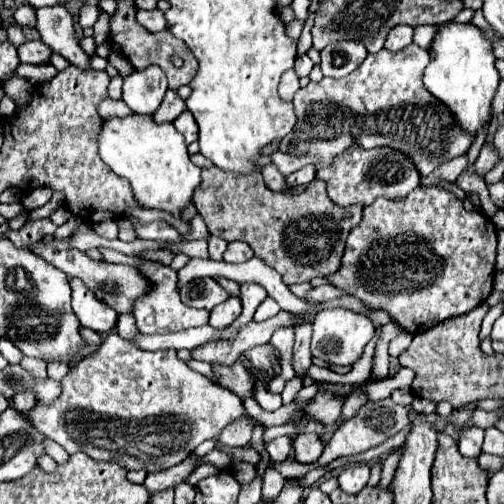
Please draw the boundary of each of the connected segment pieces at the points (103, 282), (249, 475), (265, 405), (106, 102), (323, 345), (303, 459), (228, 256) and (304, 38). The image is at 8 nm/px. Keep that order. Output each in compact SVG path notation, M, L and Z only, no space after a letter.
M52 239L52 241L38 241L36 245L30 247L30 251L34 251L38 257L42 257L44 261L52 263L54 267L58 267L60 271L64 271L68 277L78 277L82 279L92 291L94 295L108 303L112 309L116 309L118 313L130 313L132 311L132 303L134 299L138 299L144 291L148 291L146 279L140 275L140 271L136 267L122 267L122 265L110 265L110 263L98 263L92 261L86 253L72 249L68 239Z
M238 463L234 465L234 475L240 483L250 483L256 477L256 467L250 463Z
M258 373L258 389L254 393L254 399L260 403L260 407L264 411L276 411L282 405L282 397L276 395L276 393L268 393L266 387L264 387L264 383L266 383L266 375Z
M110 97L102 100L100 105L98 105L98 113L102 119L124 118L126 115L132 115L132 111L124 105L122 100L115 100Z
M326 309L312 319L310 351L314 357L336 365L354 365L360 359L364 345L372 339L372 335L374 335L374 325L366 315L358 315L348 309Z
M300 433L294 439L294 457L300 463L314 463L322 453L322 443L316 433Z
M242 241L228 243L228 249L224 253L224 261L226 263L244 263L244 261L248 261L252 257L254 257L252 249L246 243L242 243Z
M309 12L308 21L306 21L303 31L298 39L297 55L306 54L312 47L311 29L314 23L315 13Z

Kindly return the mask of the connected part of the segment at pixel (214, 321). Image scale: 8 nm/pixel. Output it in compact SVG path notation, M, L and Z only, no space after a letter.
M230 297L228 301L216 305L212 311L210 311L210 321L208 325L210 327L216 327L216 329L222 329L222 327L228 327L234 323L234 319L240 315L242 311L242 303L238 297Z

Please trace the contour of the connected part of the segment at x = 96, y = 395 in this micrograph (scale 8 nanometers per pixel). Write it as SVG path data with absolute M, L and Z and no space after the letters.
M118 333L104 337L96 355L82 359L62 379L64 393L50 405L36 403L28 419L48 439L60 443L70 455L86 453L96 461L114 461L126 469L162 471L182 463L202 441L218 439L224 427L236 419L246 419L244 403L232 391L212 383L208 377L192 371L178 359L174 349L142 351L122 339Z

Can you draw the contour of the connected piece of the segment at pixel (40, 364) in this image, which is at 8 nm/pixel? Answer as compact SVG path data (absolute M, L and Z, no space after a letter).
M24 357L20 361L20 365L24 365L26 369L32 371L32 375L36 377L46 377L46 363L42 359L32 359L32 357Z

